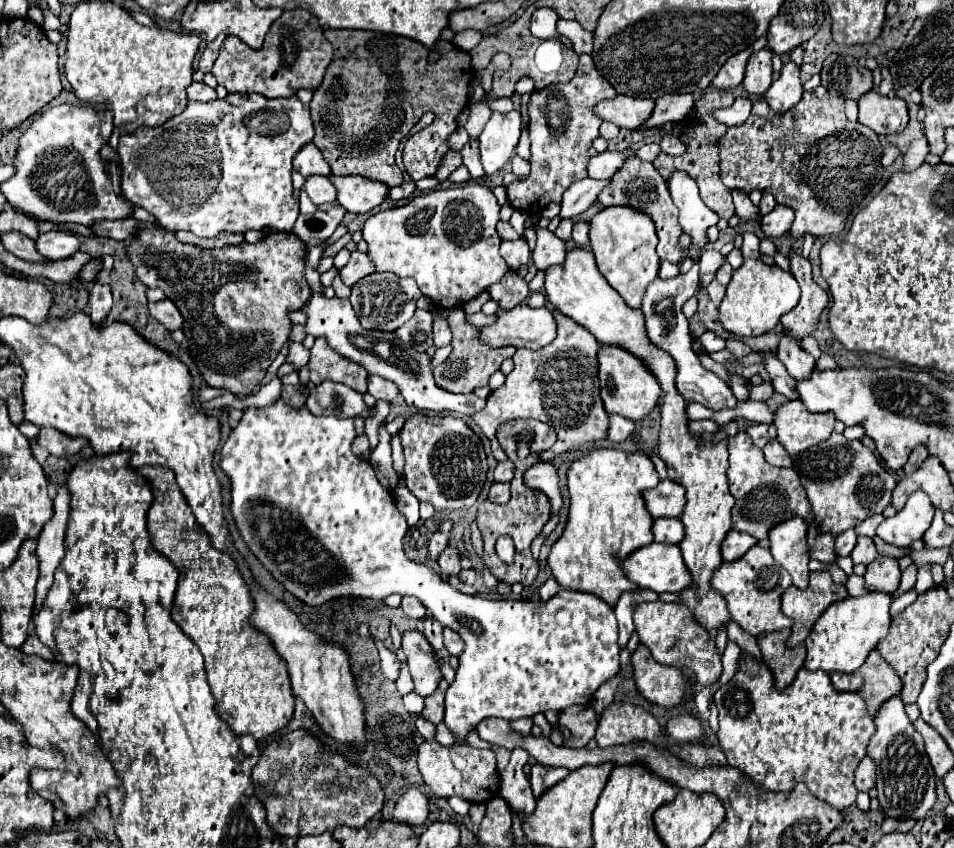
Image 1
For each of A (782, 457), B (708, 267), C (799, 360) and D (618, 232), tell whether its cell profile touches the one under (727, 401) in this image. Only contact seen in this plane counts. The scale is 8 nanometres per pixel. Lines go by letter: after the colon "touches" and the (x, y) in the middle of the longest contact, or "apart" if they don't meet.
A: apart
B: touches (697, 276)
C: apart
D: touches (645, 291)

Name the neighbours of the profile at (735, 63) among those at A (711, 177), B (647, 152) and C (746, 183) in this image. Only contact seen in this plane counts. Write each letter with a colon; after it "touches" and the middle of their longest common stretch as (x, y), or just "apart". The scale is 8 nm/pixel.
A: touches (721, 90)
B: apart
C: apart

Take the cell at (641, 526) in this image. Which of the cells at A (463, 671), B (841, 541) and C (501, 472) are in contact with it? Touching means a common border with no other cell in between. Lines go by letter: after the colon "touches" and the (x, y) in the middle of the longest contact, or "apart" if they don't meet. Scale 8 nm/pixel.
A: touches (590, 593)
B: apart
C: apart

